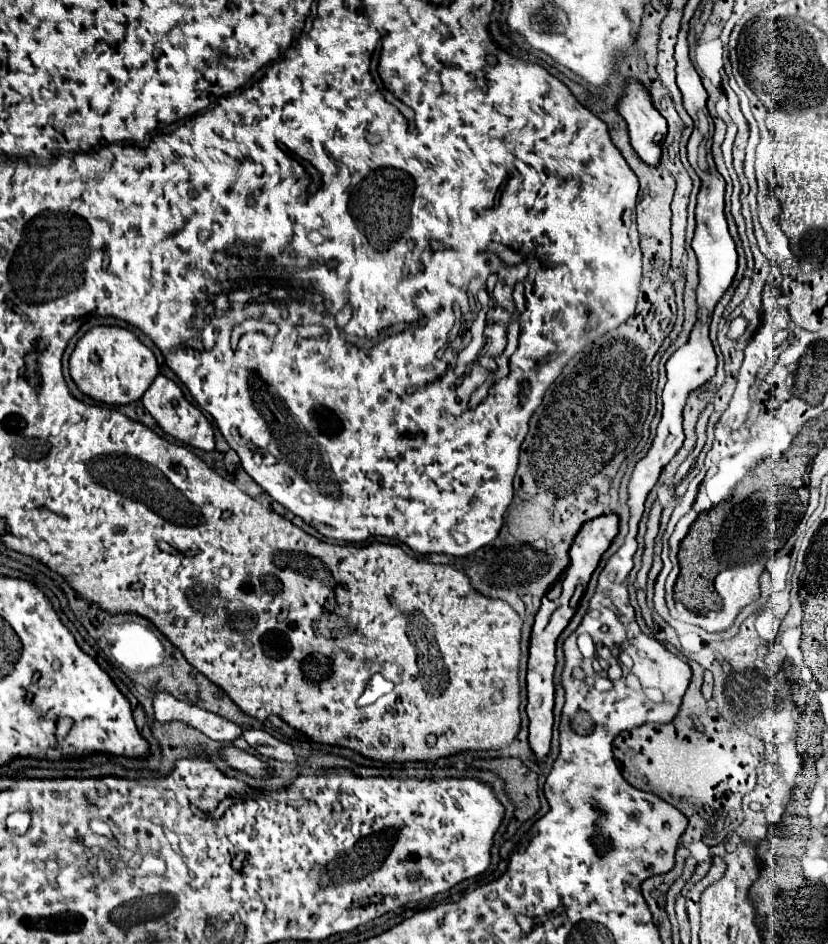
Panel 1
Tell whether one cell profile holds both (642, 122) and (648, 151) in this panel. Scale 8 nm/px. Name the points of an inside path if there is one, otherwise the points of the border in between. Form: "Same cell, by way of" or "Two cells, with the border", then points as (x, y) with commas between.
Same cell, by way of (645, 137)

